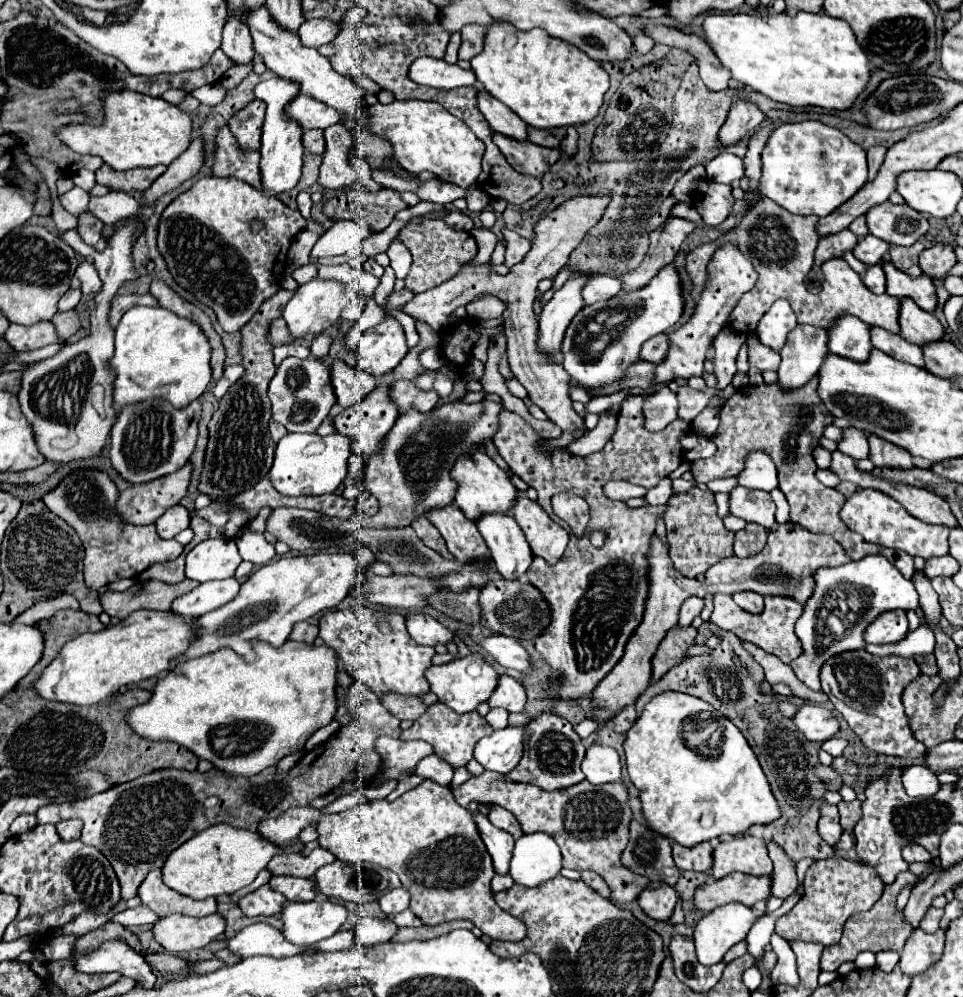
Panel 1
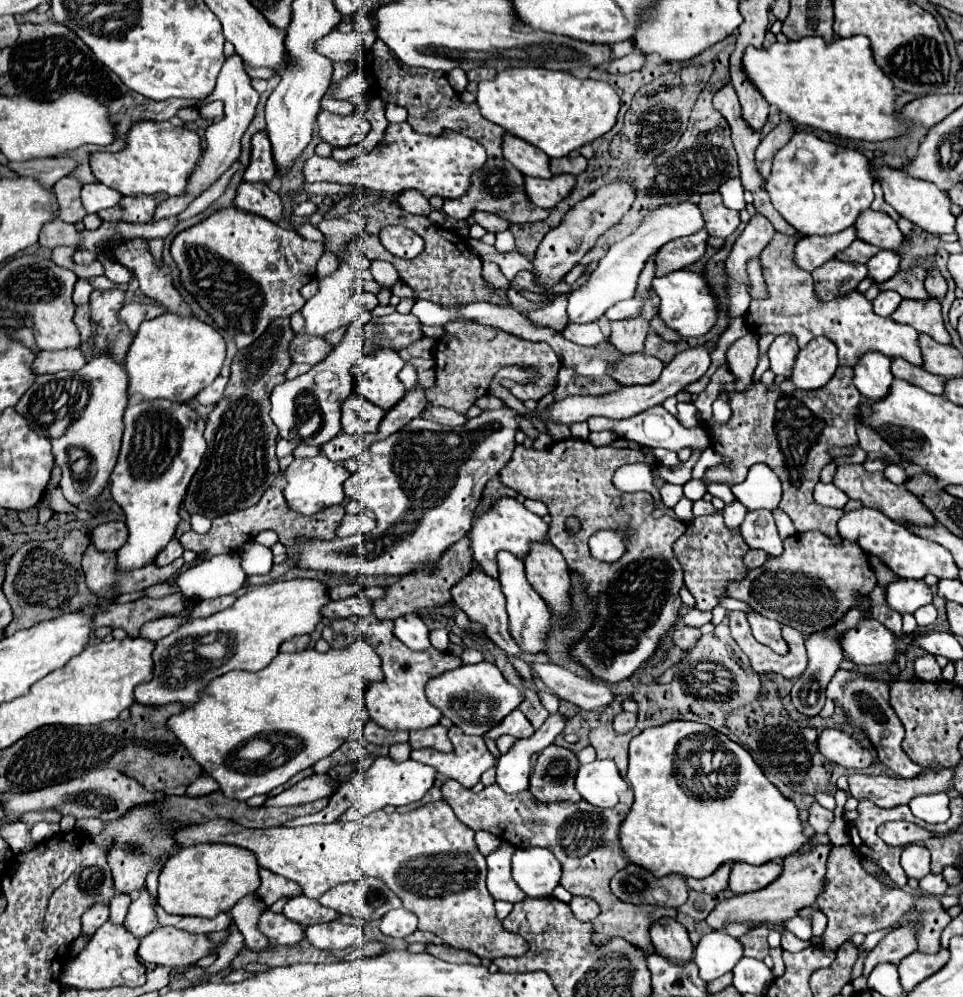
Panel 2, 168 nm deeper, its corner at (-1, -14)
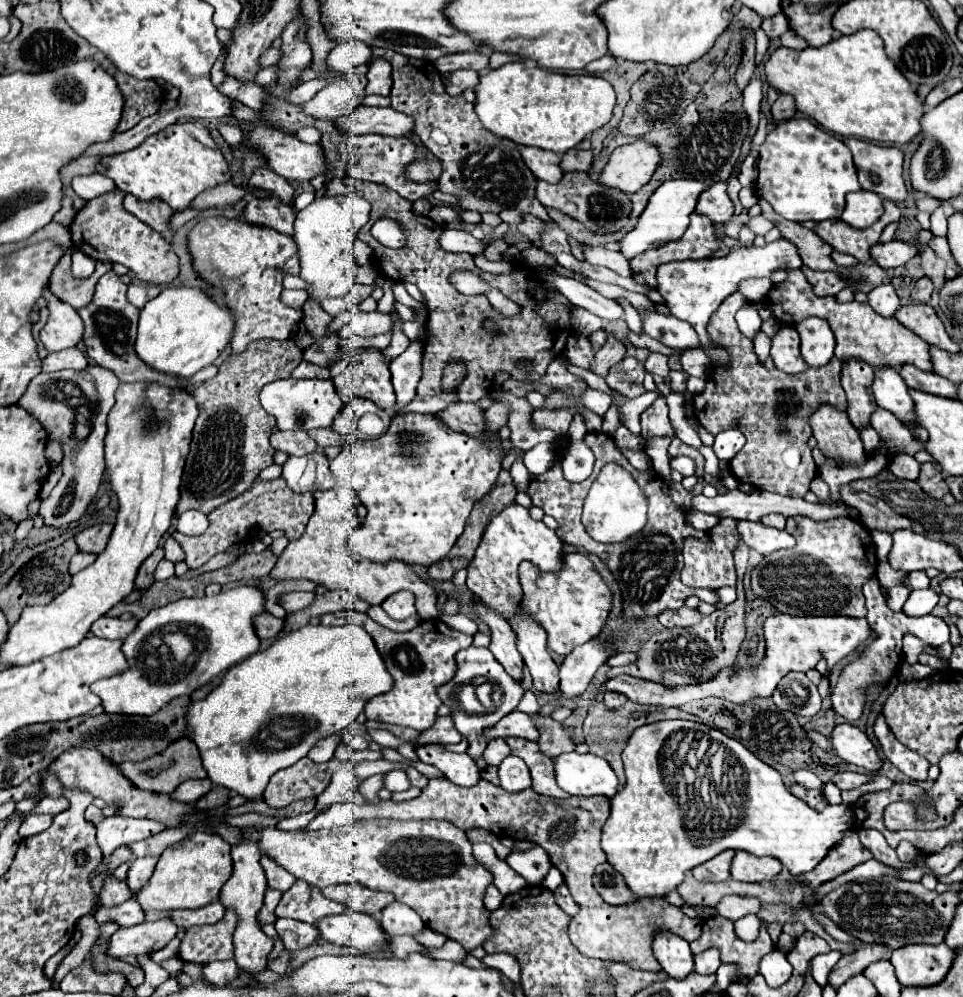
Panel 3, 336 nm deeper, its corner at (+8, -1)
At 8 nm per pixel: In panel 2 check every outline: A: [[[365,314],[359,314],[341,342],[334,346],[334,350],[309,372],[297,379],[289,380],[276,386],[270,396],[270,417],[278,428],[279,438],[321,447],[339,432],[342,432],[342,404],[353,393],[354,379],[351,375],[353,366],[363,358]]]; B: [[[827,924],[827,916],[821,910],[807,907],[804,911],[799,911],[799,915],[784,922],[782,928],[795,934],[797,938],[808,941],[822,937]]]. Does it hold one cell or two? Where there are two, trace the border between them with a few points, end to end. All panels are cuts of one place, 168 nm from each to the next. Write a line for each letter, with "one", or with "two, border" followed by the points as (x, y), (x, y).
A: one
B: two, border (799, 915), (807, 916), (810, 919), (811, 932), (814, 936)

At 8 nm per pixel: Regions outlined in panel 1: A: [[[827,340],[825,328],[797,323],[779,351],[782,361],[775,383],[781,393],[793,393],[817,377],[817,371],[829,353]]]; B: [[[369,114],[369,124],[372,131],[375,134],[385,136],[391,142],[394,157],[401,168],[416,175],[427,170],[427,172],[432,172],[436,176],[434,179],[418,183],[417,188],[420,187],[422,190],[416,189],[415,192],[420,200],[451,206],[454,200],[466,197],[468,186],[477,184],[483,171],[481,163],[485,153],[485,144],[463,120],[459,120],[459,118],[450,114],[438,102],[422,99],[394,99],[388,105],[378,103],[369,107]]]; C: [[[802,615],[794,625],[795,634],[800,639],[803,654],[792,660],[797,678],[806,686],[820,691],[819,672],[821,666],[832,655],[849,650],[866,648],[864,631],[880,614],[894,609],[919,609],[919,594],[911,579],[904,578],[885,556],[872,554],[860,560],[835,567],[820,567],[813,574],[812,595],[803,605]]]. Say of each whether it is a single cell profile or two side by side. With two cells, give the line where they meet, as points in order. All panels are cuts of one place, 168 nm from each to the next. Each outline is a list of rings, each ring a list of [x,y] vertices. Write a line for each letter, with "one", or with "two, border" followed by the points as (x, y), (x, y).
A: one
B: two, border (436, 177), (455, 183), (465, 189)
C: one

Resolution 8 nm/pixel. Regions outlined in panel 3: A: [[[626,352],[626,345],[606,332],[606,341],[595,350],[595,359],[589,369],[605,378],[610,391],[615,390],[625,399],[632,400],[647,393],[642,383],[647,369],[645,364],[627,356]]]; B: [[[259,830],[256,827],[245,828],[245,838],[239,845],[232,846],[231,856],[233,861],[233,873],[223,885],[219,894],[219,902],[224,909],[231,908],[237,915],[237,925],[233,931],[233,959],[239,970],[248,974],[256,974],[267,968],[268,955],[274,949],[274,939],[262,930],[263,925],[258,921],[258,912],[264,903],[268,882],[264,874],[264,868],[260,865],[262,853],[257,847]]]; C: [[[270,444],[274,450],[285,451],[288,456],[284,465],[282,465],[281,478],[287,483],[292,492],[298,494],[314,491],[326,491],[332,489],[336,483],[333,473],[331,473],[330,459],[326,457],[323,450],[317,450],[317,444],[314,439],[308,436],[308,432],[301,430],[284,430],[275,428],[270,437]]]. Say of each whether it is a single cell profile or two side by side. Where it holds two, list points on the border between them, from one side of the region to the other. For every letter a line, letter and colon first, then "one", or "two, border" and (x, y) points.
A: two, border (627, 356), (617, 362), (603, 376)
B: one
C: two, border (316, 450), (306, 454), (291, 454), (289, 456)

